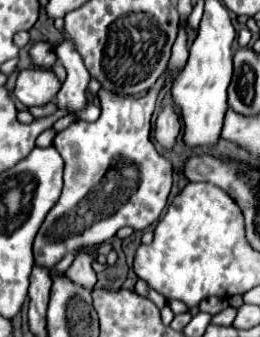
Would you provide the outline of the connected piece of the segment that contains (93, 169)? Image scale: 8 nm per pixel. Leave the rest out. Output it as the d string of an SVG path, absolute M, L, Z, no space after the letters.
M169 68L157 80L154 86L143 98L121 96L109 92L105 88L99 90L101 100L101 118L97 122L73 122L69 128L59 132L53 140L61 156L65 158L65 172L63 172L63 192L49 216L43 220L35 240L33 240L33 258L37 266L53 268L67 252L79 246L95 246L115 236L121 226L131 226L135 230L145 230L153 222L157 222L161 210L167 204L167 196L171 192L171 164L155 150L153 142L149 140L149 122L155 108L156 99L163 85L172 85L180 74L171 74Z

